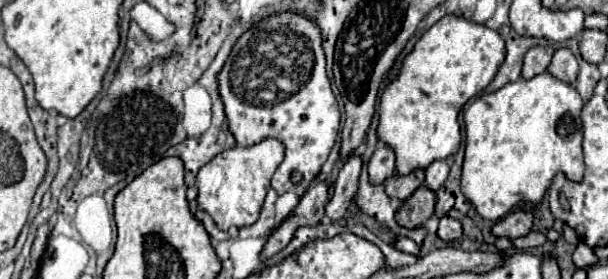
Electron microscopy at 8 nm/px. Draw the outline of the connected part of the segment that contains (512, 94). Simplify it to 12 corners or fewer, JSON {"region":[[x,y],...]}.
{"region":[[550,73],[464,111],[464,197],[490,221],[584,177],[584,103]]}

